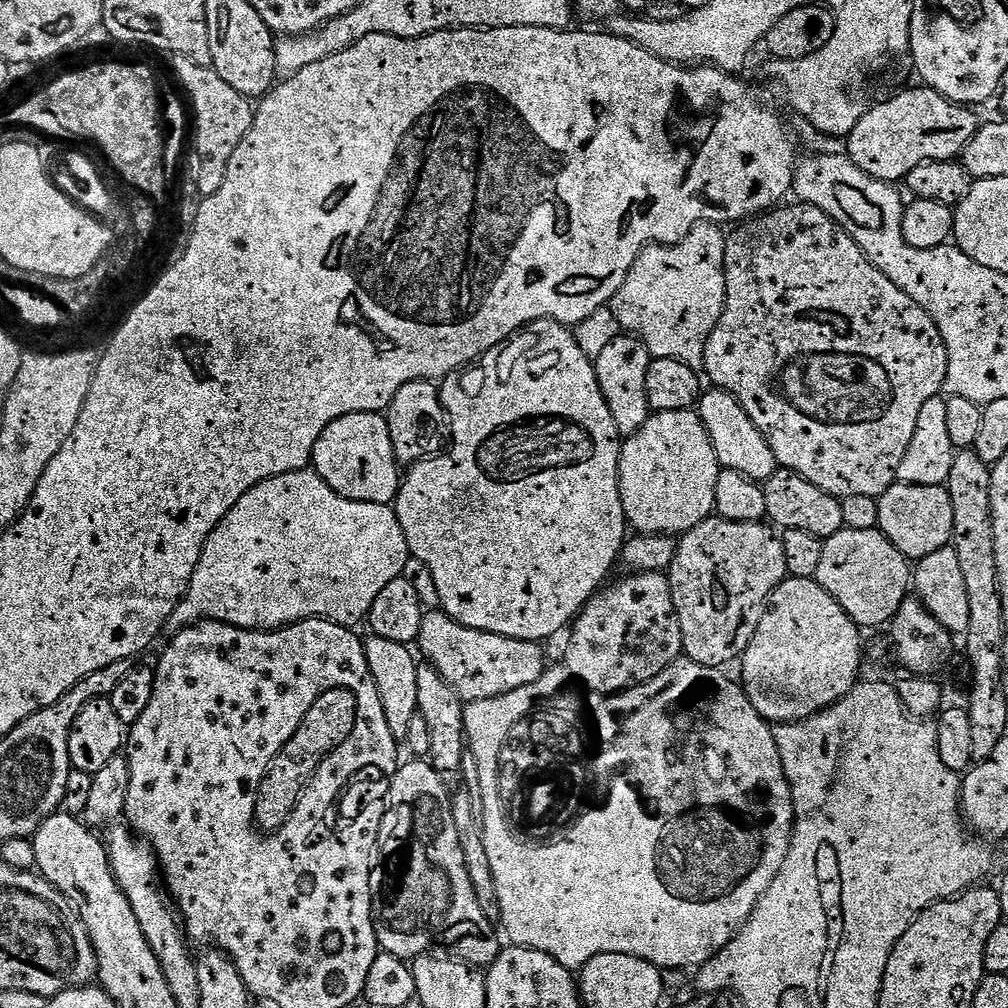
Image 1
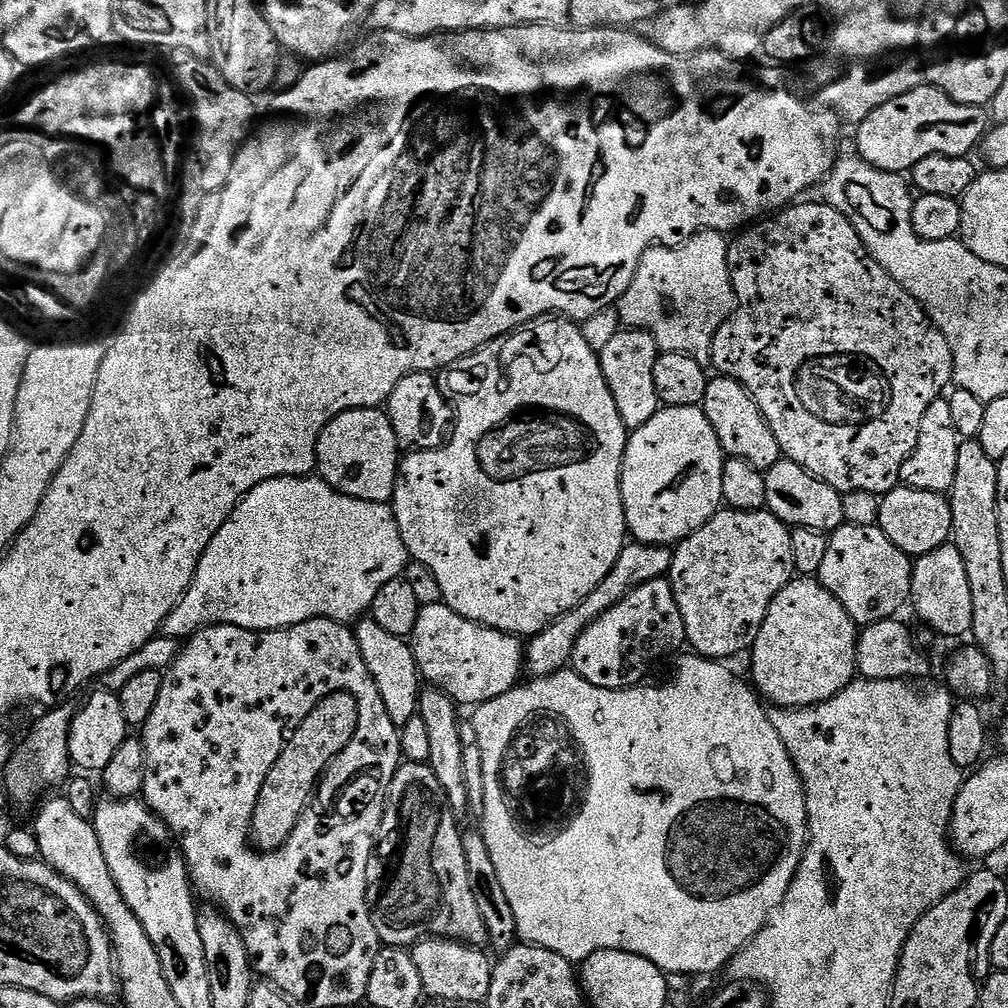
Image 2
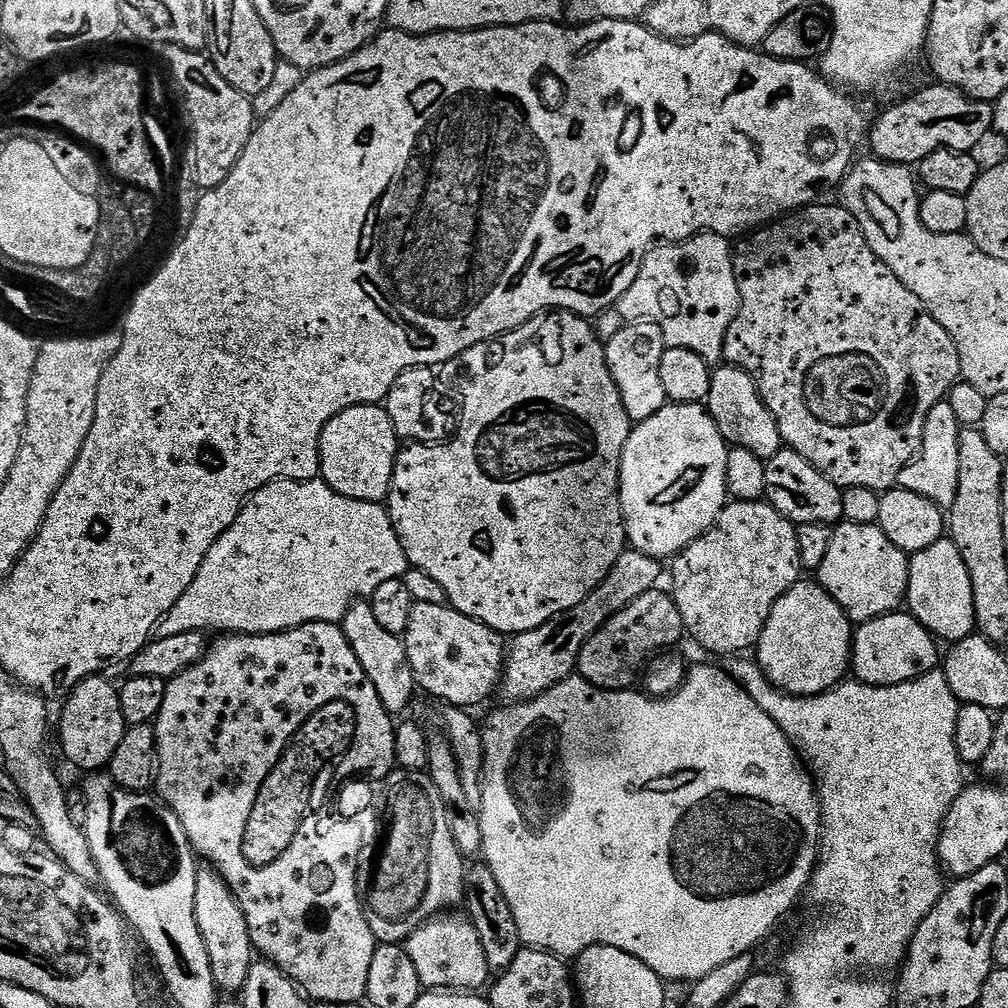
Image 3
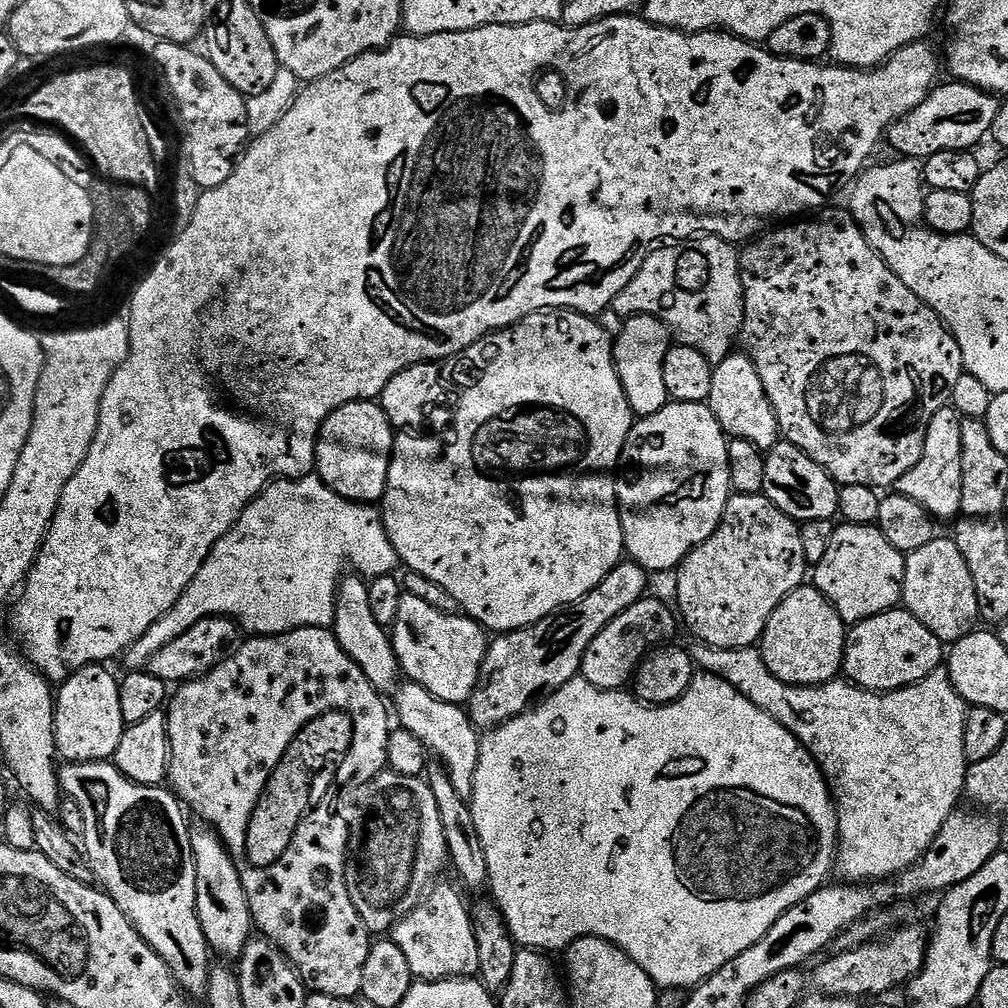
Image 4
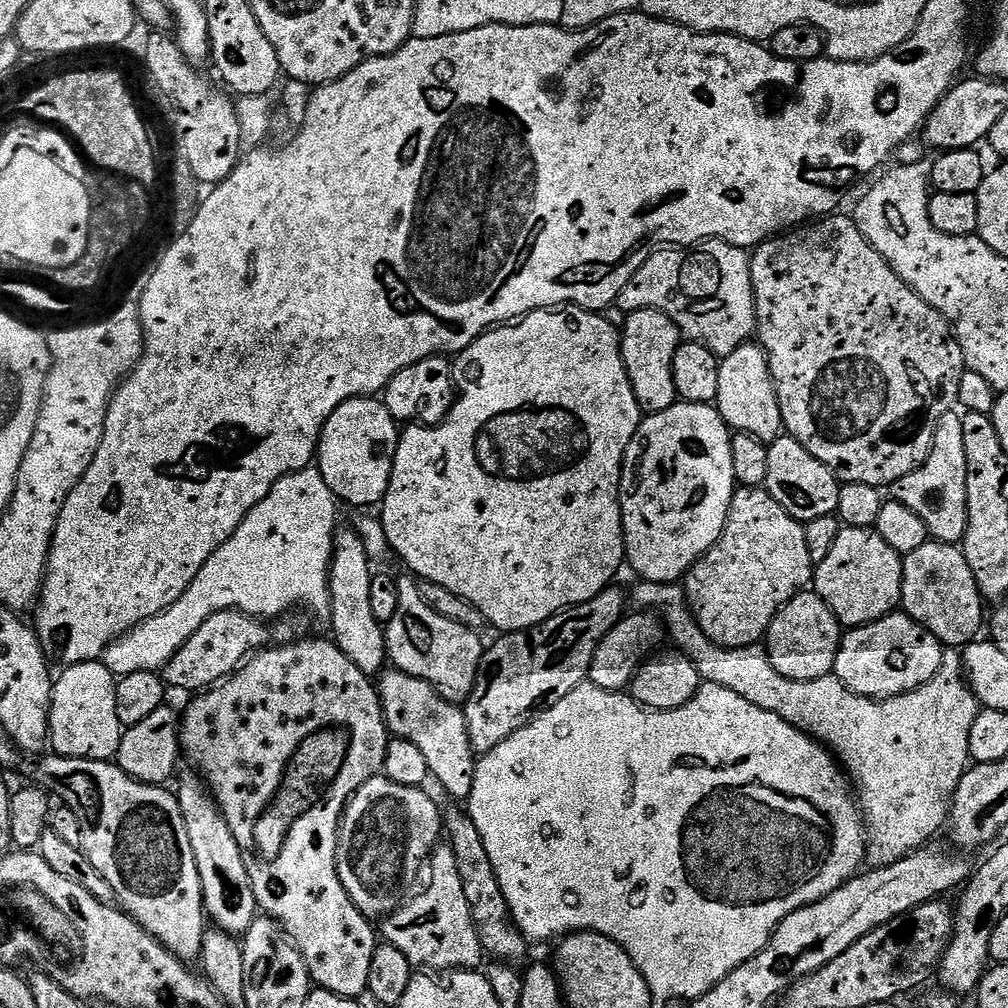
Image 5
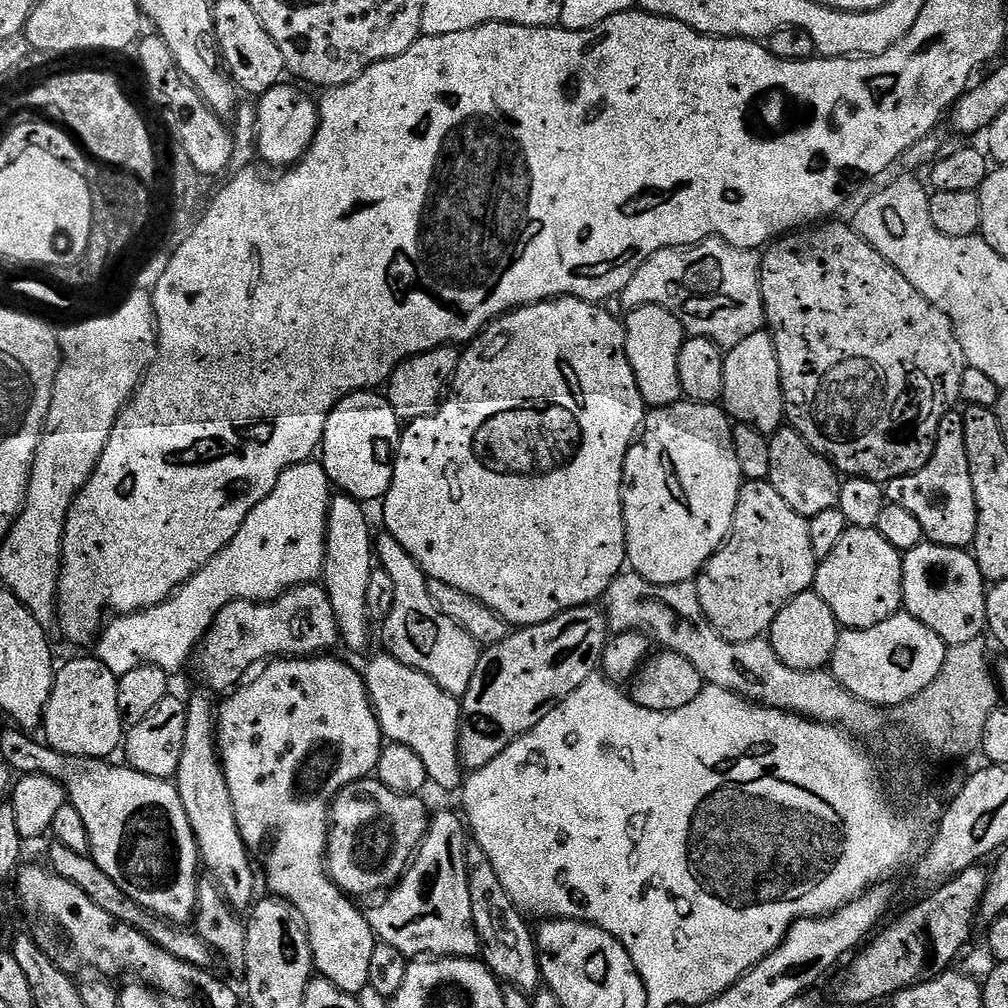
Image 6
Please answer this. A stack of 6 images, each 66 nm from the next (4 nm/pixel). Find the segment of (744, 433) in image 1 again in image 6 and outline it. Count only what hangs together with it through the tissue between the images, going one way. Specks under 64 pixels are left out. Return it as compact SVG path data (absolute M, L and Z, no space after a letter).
M767 331L742 338L738 346L727 349L724 358L724 394L722 407L736 424L754 426L763 436L771 437L785 423L784 395L778 370L778 354Z

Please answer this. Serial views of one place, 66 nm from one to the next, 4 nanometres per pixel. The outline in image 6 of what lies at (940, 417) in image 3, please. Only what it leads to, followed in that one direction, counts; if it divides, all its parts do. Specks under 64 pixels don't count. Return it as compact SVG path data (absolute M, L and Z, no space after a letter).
M950 410L942 418L932 457L922 470L888 481L886 500L888 504L902 506L902 510L910 510L931 543L971 549L976 533L976 503L970 462L966 458L964 418L959 411Z

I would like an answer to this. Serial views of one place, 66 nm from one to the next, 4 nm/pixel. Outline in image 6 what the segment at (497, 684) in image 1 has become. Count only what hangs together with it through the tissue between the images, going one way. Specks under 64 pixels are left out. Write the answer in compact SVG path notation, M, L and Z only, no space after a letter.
M377 535L374 540L374 548L378 553L379 567L390 574L394 582L394 610L385 618L382 625L384 631L384 644L387 655L393 656L398 662L426 674L446 694L457 698L463 698L470 686L470 678L474 678L474 670L478 666L478 658L482 651L481 645L462 626L458 626L446 614L434 606L434 602L428 597L428 577L406 554L406 550L400 548L399 542L390 535Z

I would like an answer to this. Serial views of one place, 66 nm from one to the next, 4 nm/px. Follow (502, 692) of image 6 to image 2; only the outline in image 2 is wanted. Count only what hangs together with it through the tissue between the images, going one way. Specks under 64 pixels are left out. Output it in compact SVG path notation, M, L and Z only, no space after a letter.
M625 543L622 554L618 554L618 562L614 562L606 578L602 578L602 582L598 582L598 586L594 586L594 590L590 590L590 594L582 598L582 602L578 602L578 606L566 610L566 614L559 616L552 625L543 628L527 641L527 671L532 671L533 677L555 677L559 673L556 672L559 668L567 669L574 646L586 630L586 626L590 626L599 616L606 614L606 610L618 606L636 588L642 587L643 584L652 584L655 580L665 579L672 568L672 554L673 549L663 544Z

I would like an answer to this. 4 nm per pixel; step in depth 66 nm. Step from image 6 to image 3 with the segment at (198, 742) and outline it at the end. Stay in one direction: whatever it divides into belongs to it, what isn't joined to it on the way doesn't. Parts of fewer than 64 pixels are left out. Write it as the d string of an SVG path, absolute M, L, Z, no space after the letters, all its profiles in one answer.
M210 866L197 869L195 880L195 917L206 943L210 957L211 973L219 991L236 994L243 991L250 966L254 963L254 949L250 930L246 926L246 916L230 891L228 884Z

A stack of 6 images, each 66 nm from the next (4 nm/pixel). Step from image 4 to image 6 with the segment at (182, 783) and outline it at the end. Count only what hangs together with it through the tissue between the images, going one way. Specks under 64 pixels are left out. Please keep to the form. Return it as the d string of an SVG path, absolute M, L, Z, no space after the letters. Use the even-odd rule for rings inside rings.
M332 654L276 658L221 700L224 701L218 704L218 711L215 713L216 749L219 752L221 770L225 774L226 787L230 792L234 808L234 820L242 842L249 850L256 850L264 840L264 828L280 828L276 832L276 845L264 860L263 883L264 880L268 883L268 888L272 891L269 893L273 897L295 906L297 914L304 922L304 929L308 932L315 971L344 992L359 994L363 988L368 987L370 958L374 954L378 937L369 926L367 915L352 905L355 903L346 898L344 891L329 876L325 861L328 859L330 816L325 811L326 804L323 804L318 797L312 796L309 800L299 800L296 797L296 775L299 774L304 759L319 744L329 744L330 747L336 748L337 754L340 755L336 760L336 773L324 784L324 792L328 798L335 797L340 789L350 786L354 781L371 777L375 773L380 751L386 741L384 733L380 731L376 712L372 709L364 677L359 671L355 672L346 661L335 660ZM296 840L304 840L304 848L298 849L297 852ZM296 864L300 868L308 864L309 878L320 879L321 886L328 891L324 896L328 904L298 903L300 872L296 869Z

